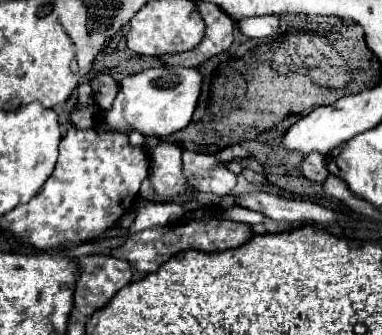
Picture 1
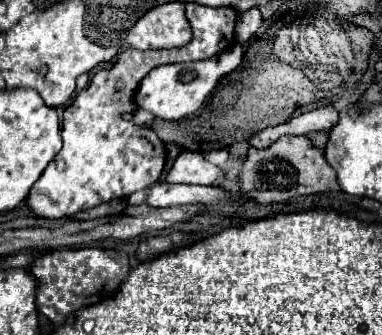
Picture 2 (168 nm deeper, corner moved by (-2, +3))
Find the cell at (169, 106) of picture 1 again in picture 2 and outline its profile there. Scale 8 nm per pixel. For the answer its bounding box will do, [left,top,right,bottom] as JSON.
[136,44,244,120]

